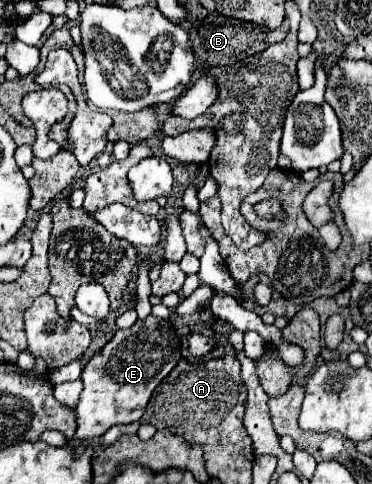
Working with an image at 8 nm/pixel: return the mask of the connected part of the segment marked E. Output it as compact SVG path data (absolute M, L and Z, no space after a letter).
M154 314L146 316L144 320L136 320L134 326L126 330L116 330L112 340L106 342L106 346L96 352L88 364L84 366L80 380L84 382L84 390L80 394L80 402L76 408L76 438L98 438L102 436L110 426L114 424L132 424L138 422L146 410L146 404L154 392L154 388L170 374L170 370L180 362L180 338L174 330L174 324L170 318L158 318Z

